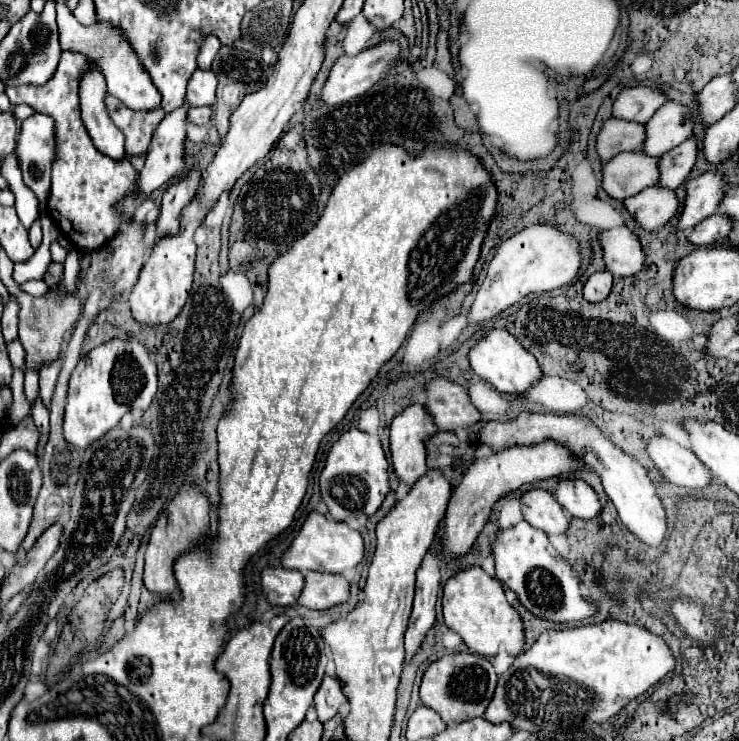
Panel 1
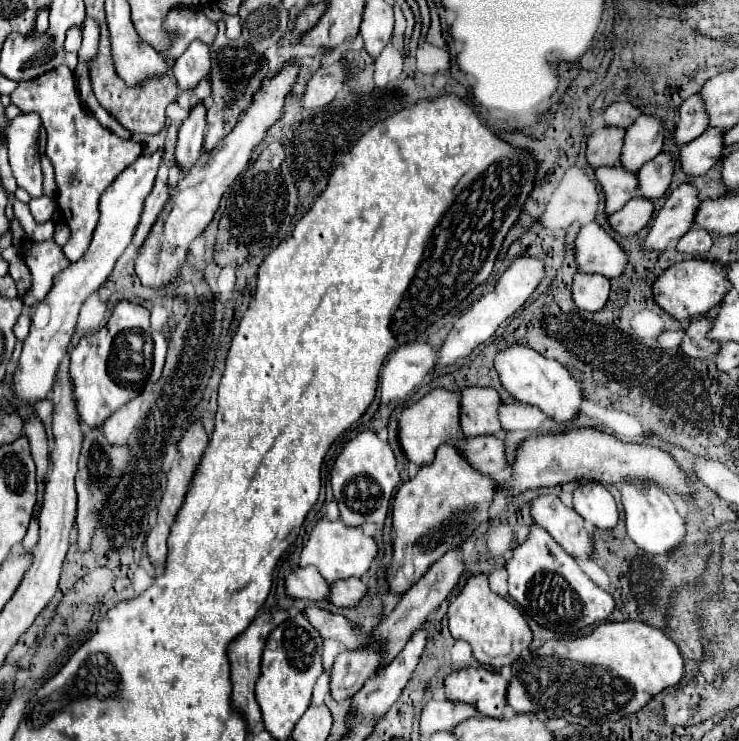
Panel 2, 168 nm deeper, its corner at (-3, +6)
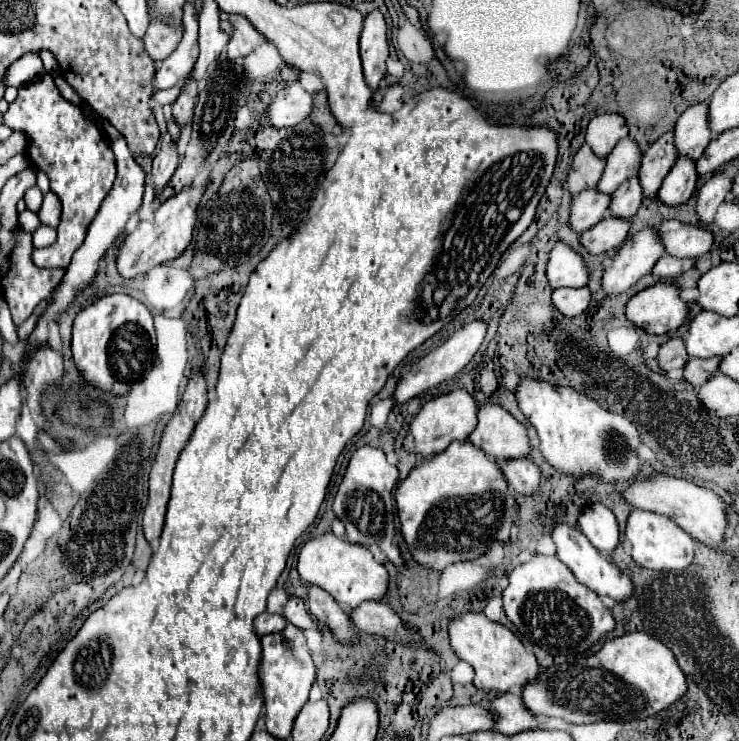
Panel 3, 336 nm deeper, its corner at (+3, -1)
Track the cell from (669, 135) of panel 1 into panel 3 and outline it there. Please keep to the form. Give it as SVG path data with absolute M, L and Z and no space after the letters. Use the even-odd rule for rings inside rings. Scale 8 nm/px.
M630 135L618 141L618 145L612 149L612 153L606 159L606 169L602 173L598 189L602 193L614 193L620 183L634 177L640 171L640 159L642 151Z

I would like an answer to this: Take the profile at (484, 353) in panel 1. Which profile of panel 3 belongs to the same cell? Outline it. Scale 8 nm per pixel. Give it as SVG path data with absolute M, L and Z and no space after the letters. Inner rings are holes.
M522 377L514 395L524 417L538 429L540 451L552 467L574 477L598 473L606 483L634 481L640 467L634 451L640 439L636 427L628 419L610 413L598 401L572 387L550 385L534 377Z

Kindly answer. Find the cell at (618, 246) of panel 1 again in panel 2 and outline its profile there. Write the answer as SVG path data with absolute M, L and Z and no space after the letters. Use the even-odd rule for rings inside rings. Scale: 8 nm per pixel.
M598 222L582 226L576 234L574 260L578 272L600 274L606 278L616 278L626 266L626 254L622 246L608 236Z

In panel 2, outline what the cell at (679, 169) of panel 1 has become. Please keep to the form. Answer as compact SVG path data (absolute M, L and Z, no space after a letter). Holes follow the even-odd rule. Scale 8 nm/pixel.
M658 154L656 158L652 158L650 162L646 162L640 170L638 170L638 178L640 178L640 186L638 186L638 196L648 198L648 200L656 200L660 196L664 196L664 192L670 186L672 180L672 158L668 154Z

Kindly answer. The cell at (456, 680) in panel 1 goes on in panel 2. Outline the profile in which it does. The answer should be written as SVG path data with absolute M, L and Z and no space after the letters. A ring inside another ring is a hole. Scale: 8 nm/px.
M484 666L464 668L452 672L444 682L446 698L460 700L476 706L482 716L502 718L506 708L506 692L508 680L504 680L498 672L492 672Z

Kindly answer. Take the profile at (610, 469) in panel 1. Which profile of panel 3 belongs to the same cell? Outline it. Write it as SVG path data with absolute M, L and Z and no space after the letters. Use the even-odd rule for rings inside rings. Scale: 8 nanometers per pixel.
M632 509L626 521L624 535L632 545L632 551L630 551L632 559L642 567L648 567L654 571L678 571L692 563L694 539L666 515Z

